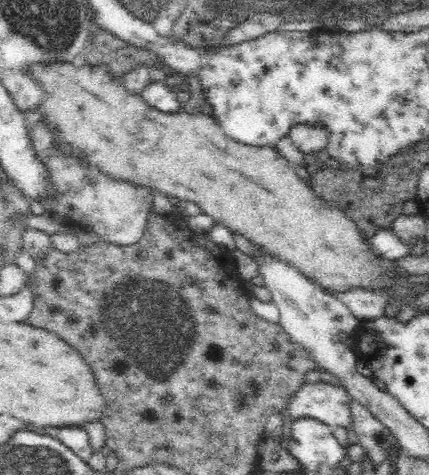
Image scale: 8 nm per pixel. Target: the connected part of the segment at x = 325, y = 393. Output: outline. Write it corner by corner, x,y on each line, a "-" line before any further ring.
319,381
317,384
304,384
286,401
286,407
281,412
283,431
287,429
287,433
291,433
289,427
291,428
292,423
297,419
313,418
333,428
338,426
346,428
349,445
355,445
358,442
358,436
353,432
353,424
351,424
351,400
351,396
343,387
333,386
325,381

